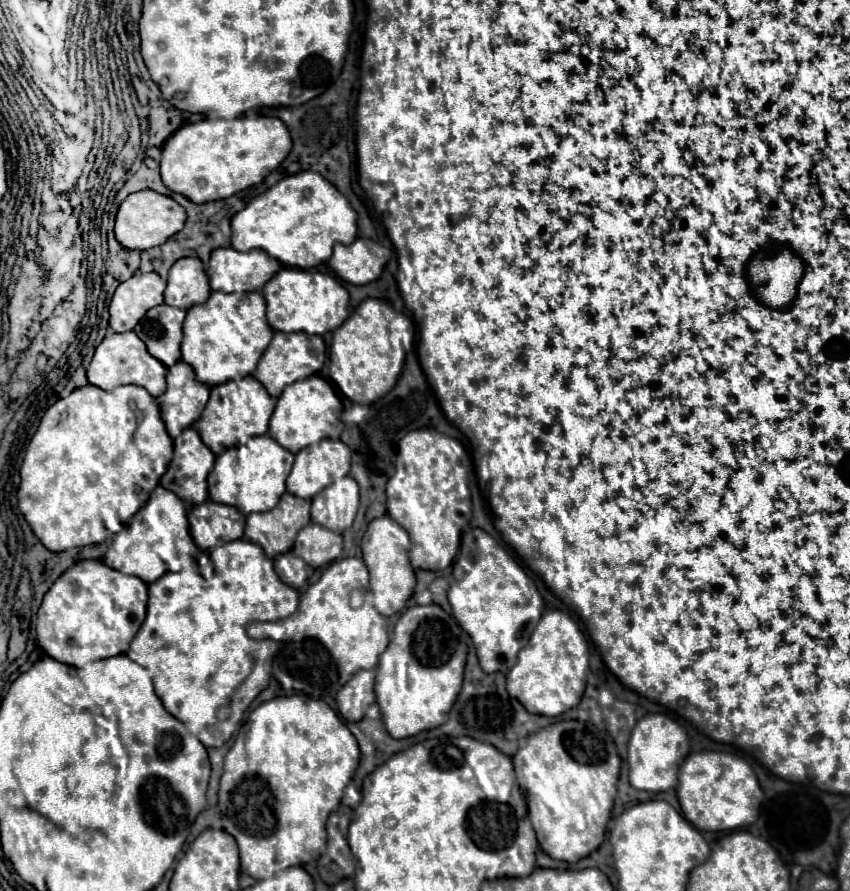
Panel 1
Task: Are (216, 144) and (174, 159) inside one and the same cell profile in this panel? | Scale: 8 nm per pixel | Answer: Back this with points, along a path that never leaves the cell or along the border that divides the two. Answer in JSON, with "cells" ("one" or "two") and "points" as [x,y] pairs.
{"cells":"one","points":[[207,151]]}

